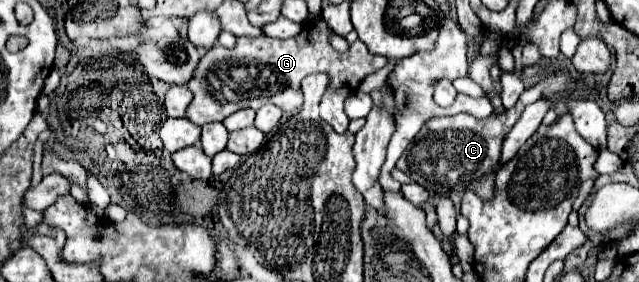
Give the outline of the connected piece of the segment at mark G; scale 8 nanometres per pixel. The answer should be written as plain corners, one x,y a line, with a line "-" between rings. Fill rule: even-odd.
308,21
300,35
284,41
272,37
238,37
234,49
226,49
216,43
198,61
198,67
188,83
194,99
186,109
186,119
196,125
206,125
212,121
224,121
240,109
258,109
266,103
274,103
282,111
298,111
303,105
302,79
316,71
324,71
330,77
330,85
326,90
329,96
327,104
323,104
321,117
334,127
336,133
344,133
350,123
344,113
346,97
358,89
366,75
384,67
386,57
370,53
362,41
354,41
346,51
336,51
330,43
330,33
332,31
324,21
-
238,67
248,71
248,79
242,83
234,79
234,71

